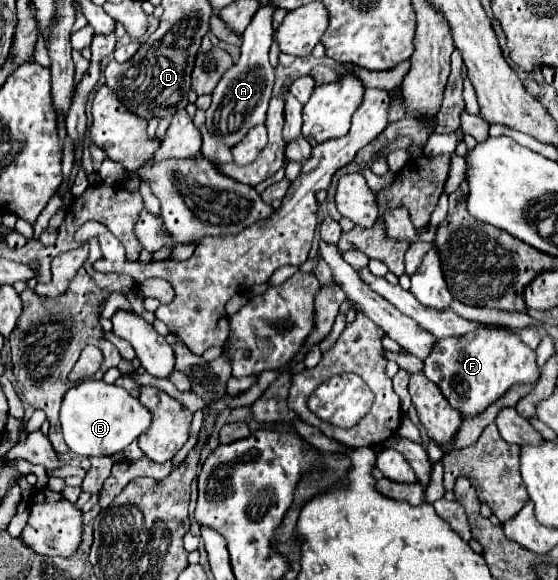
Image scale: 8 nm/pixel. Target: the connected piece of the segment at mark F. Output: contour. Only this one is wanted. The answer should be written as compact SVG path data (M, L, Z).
M482 325L476 333L468 333L468 337L438 339L432 357L424 361L424 373L442 389L448 403L458 409L462 417L482 413L504 395L510 385L534 383L540 375L534 349L528 349L528 345L524 345L512 329L504 329L504 325Z

